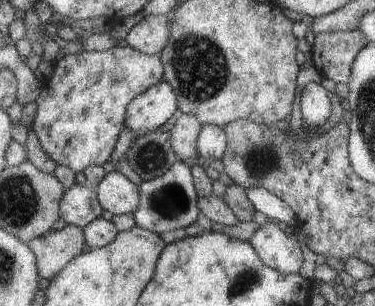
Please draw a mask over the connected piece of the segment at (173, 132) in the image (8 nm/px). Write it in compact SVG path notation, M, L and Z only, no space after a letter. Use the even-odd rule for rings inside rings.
M182 114L170 129L171 147L182 162L192 164L199 161L195 144L201 128L202 124L191 114Z

